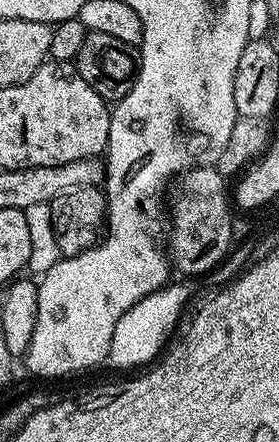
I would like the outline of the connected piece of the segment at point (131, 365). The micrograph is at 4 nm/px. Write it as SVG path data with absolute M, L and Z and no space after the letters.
M171 282L163 285L153 294L146 295L135 303L118 319L110 340L108 365L111 364L117 370L131 372L150 365L164 351L184 315L187 302L195 292L194 286L191 285L194 283L187 284Z

